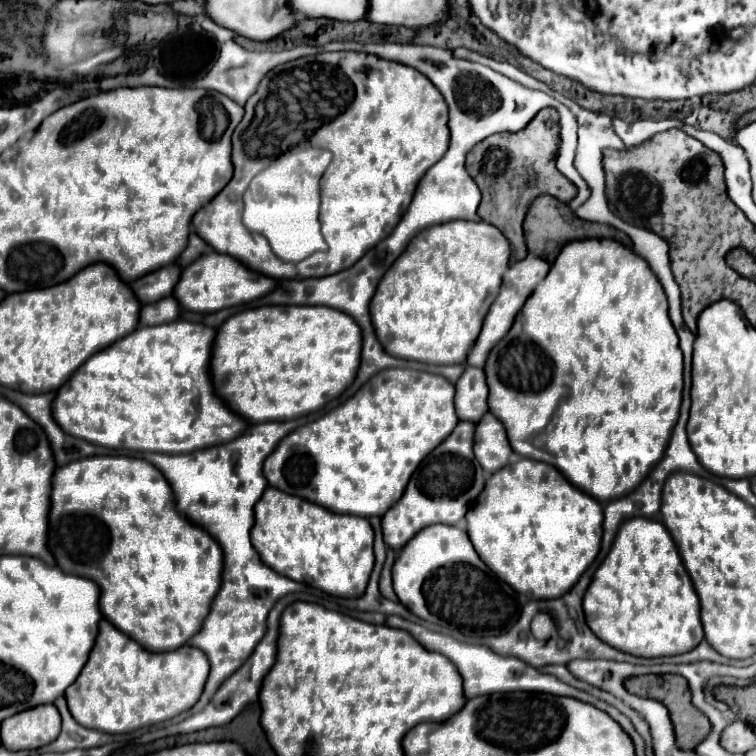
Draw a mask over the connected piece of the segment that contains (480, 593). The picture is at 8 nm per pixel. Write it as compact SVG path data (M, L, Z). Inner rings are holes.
M456 526L422 528L400 552L392 568L398 600L418 618L468 630L508 630L518 618L518 596L480 560L468 534Z

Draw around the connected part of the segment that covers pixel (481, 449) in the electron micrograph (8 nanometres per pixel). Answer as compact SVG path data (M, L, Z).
M486 412L476 424L474 456L486 474L504 468L504 464L508 464L512 456L512 448L508 444L504 426L490 412Z

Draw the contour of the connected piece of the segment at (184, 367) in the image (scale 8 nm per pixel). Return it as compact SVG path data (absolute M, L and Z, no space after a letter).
M174 320L158 326L140 326L132 334L124 336L116 344L90 356L68 380L56 390L52 402L52 418L58 426L86 442L106 448L130 448L144 452L184 454L200 448L216 446L216 442L234 440L246 430L246 422L236 416L226 404L214 396L212 380L208 372L214 328L204 324Z

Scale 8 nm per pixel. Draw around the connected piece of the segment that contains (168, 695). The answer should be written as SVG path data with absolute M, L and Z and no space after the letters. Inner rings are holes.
M102 618L100 632L90 652L90 658L84 664L76 682L70 684L66 690L68 710L72 712L74 720L82 724L84 728L94 728L108 734L130 732L130 730L150 726L150 724L168 720L172 716L178 716L180 712L190 710L198 702L204 690L208 672L210 672L210 662L202 650L184 644L172 652L150 652L144 646L140 646L136 640L120 632L114 624L108 624L108 620Z

